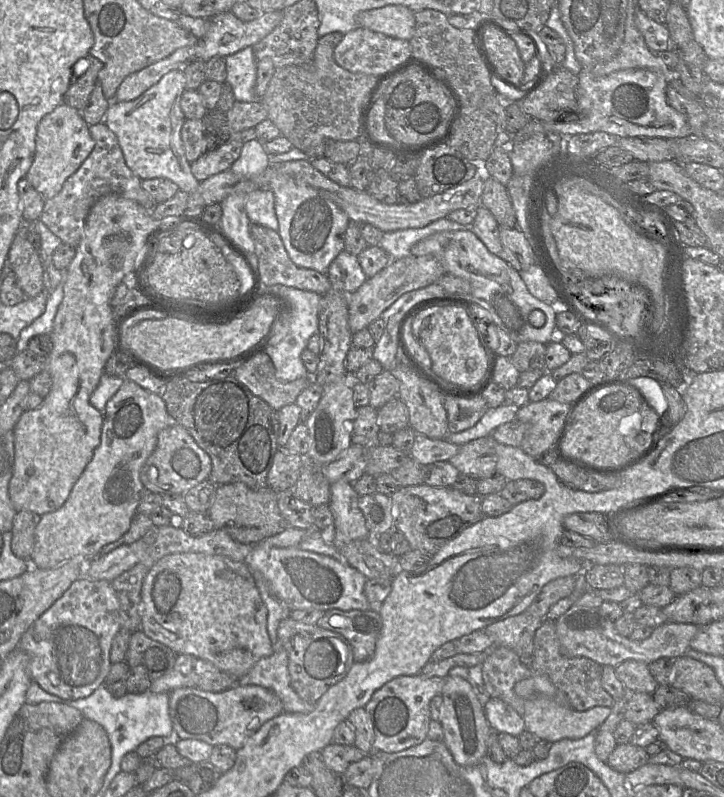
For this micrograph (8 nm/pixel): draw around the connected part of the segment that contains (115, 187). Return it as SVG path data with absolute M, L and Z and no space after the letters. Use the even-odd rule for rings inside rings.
M105 122L89 126L89 132L95 142L92 152L66 179L61 190L54 197L45 199L39 218L63 243L75 248L82 238L89 211L100 197L118 194L135 201L146 210L151 210L156 204L150 194L141 187L141 179L127 166L117 137Z

